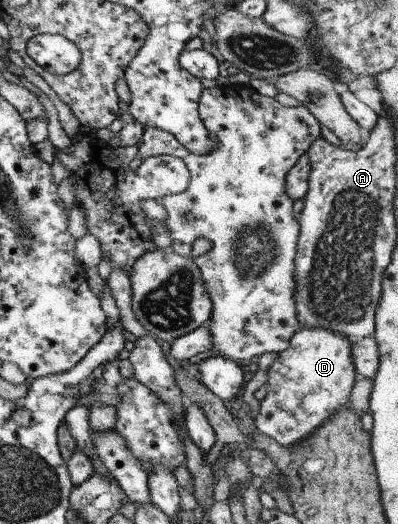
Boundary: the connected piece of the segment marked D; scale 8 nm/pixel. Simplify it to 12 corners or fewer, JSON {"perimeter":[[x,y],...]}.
{"perimeter":[[301,328],[265,371],[254,424],[288,449],[359,378],[346,336]]}

